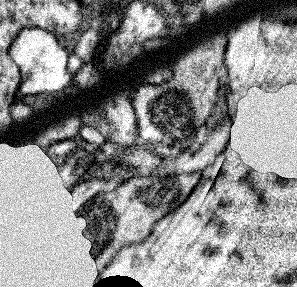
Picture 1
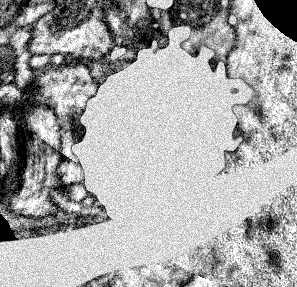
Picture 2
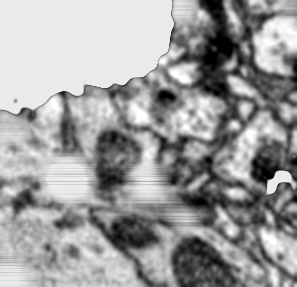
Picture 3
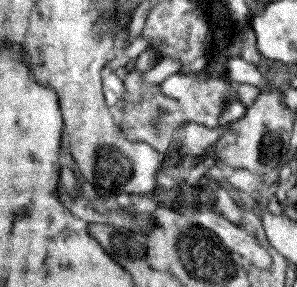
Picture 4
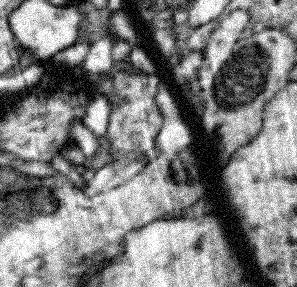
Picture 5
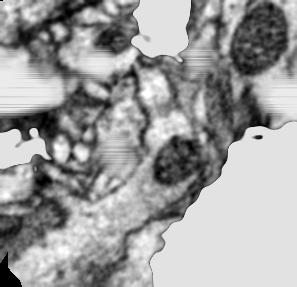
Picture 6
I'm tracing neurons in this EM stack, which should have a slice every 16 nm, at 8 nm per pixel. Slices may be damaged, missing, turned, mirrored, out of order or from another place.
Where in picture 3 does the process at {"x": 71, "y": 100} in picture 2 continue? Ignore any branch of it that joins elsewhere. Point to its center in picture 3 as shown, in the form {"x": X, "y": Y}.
{"x": 155, "y": 103}

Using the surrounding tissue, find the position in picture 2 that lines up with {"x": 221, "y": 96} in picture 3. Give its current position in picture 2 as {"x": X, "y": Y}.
{"x": 41, "y": 82}

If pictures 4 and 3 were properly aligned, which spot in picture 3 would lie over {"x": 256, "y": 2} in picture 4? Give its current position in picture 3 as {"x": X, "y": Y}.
{"x": 252, "y": 16}

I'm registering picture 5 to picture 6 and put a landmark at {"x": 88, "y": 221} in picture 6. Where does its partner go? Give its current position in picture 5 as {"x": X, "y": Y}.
{"x": 84, "y": 214}

